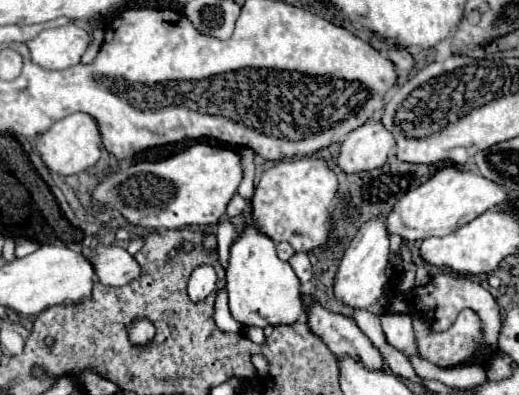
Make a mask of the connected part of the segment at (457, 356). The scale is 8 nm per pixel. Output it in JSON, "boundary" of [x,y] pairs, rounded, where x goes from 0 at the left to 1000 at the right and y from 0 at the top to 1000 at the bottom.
{"boundary":[[[892,785],[861,841],[830,841],[819,805],[800,805],[796,830],[811,906],[842,922],[846,932],[908,911],[908,901],[923,886],[927,815],[911,785]]]}

